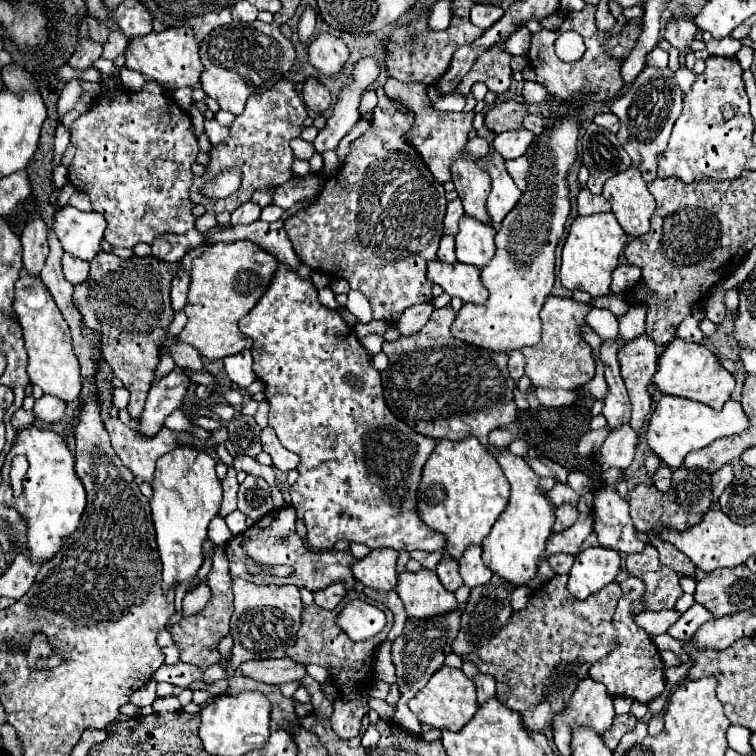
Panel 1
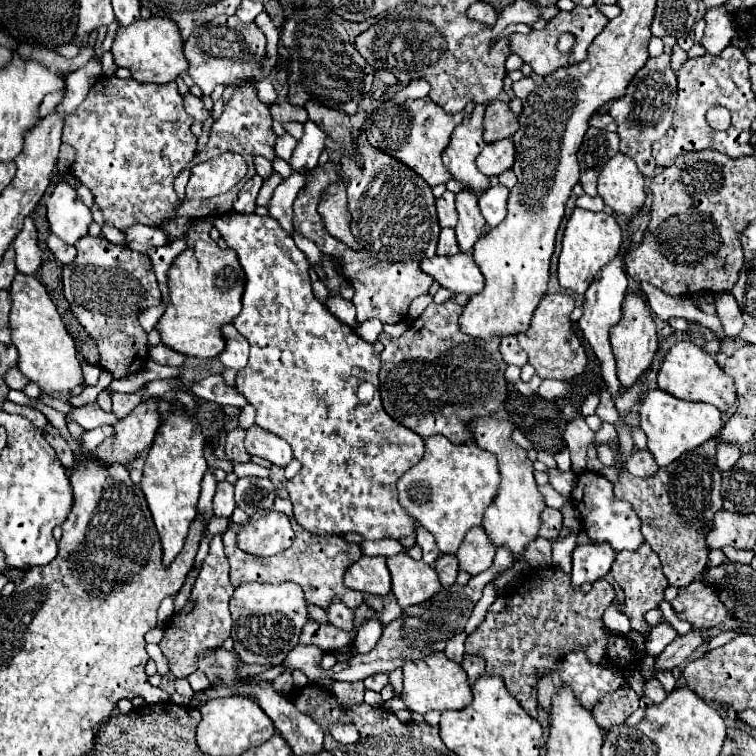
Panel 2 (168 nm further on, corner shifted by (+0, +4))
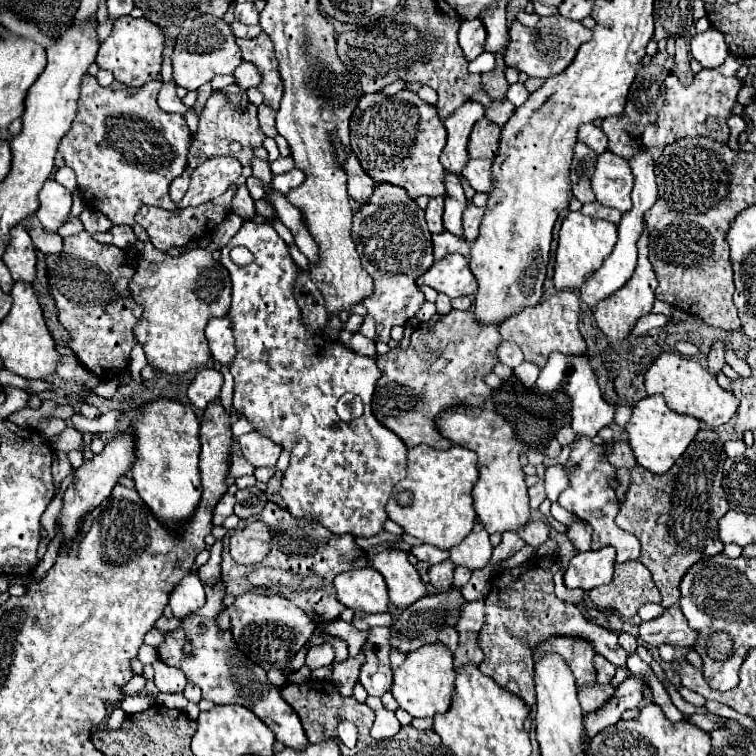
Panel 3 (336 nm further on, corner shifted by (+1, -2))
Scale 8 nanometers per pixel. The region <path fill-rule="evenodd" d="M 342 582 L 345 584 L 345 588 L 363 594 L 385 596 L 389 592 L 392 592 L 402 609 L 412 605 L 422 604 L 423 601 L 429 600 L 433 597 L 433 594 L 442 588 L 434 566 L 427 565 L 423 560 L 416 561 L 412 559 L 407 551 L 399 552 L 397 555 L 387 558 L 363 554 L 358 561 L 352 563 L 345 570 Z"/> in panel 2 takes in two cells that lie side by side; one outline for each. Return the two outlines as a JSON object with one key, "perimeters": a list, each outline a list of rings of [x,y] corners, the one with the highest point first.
{"perimeters":[[[[407,551],[387,557],[386,562],[391,575],[391,592],[402,609],[422,604],[442,588],[434,566],[412,559]]],[[[363,554],[358,561],[345,570],[342,577],[345,588],[371,594],[385,596],[391,592],[391,575],[387,567],[386,557]]]]}

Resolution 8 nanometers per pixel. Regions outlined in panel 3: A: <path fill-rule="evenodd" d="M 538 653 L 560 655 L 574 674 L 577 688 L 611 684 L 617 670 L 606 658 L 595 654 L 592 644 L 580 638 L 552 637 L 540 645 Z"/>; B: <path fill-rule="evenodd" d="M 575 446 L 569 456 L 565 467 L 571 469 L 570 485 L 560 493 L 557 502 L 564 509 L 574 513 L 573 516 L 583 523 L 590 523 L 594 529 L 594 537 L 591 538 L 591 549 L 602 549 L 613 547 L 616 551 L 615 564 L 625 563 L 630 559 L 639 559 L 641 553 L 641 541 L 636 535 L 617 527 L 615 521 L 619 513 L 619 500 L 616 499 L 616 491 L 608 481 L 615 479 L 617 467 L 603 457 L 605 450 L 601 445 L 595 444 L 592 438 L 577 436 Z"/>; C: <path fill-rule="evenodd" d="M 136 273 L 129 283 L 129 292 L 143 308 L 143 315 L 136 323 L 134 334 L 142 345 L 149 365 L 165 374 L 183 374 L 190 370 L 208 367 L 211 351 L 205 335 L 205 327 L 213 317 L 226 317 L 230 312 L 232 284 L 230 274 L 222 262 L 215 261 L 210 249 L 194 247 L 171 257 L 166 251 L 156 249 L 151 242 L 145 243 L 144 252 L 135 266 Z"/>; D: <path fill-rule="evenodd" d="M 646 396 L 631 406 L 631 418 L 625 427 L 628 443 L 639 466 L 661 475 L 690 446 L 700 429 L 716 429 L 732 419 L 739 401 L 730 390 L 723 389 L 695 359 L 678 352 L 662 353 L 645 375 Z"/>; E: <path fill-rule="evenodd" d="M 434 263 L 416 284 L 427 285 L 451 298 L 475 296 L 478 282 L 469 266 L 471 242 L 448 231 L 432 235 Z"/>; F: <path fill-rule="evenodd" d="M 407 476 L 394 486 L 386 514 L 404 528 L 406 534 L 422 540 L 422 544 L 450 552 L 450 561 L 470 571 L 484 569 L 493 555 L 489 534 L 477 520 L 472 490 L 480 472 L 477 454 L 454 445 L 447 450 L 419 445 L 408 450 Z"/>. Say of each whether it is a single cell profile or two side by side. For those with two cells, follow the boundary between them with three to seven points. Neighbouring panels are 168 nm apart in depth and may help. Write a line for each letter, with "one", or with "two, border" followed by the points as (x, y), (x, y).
A: two, border (595, 654), (592, 657), (592, 664), (597, 683)
B: one
C: one
D: two, border (646, 394), (658, 393), (673, 411), (689, 414), (704, 426)
E: two, border (467, 259), (459, 253), (452, 252), (438, 260), (434, 260)
F: two, border (477, 520), (468, 534), (450, 551)

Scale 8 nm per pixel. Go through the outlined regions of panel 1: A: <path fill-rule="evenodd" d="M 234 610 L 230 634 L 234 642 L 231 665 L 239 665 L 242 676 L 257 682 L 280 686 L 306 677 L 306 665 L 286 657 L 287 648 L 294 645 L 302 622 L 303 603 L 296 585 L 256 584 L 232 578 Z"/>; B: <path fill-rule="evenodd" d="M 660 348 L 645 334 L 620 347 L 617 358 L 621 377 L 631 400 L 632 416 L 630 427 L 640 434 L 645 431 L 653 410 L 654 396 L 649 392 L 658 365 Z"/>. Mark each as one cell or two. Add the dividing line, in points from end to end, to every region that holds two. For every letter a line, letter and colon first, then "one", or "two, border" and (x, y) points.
A: two, border (285, 656), (249, 659), (241, 663)
B: one

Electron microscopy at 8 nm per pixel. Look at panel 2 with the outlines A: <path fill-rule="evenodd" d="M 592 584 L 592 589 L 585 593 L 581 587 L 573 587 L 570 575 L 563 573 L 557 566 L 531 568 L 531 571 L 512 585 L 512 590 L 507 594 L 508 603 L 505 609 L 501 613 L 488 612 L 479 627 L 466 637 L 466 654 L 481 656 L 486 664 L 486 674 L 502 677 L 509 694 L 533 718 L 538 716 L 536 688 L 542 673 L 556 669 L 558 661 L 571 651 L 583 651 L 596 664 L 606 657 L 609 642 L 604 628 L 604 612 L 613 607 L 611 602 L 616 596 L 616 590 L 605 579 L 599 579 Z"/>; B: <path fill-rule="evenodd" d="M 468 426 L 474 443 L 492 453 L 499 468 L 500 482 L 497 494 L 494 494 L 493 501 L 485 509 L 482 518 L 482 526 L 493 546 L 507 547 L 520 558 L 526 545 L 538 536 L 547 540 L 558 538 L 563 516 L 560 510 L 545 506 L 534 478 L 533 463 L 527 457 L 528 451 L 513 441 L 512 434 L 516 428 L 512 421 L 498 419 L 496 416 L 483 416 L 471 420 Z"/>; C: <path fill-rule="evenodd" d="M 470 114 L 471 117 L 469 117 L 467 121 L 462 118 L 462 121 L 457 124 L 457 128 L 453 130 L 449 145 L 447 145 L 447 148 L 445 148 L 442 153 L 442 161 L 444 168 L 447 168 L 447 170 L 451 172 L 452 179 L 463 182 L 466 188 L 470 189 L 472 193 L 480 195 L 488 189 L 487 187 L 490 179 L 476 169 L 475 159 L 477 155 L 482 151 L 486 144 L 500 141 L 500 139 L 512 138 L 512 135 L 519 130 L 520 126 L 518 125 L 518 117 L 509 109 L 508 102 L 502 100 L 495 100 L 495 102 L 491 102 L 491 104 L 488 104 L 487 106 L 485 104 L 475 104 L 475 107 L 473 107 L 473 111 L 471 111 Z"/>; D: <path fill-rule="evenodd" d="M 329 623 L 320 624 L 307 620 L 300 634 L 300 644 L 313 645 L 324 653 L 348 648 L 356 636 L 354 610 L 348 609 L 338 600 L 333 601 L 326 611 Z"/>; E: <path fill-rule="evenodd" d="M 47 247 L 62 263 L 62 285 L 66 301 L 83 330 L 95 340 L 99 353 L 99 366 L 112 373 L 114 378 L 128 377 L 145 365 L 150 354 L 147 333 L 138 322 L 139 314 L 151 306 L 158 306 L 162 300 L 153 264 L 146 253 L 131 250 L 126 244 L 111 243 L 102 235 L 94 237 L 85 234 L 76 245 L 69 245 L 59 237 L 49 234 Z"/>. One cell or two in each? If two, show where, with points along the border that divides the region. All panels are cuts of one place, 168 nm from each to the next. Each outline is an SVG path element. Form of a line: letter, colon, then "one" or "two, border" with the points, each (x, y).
A: one
B: two, border (546, 506), (540, 513), (538, 535)
C: two, border (486, 106), (481, 123), (482, 139), (486, 143)
D: two, border (329, 622), (345, 631), (355, 630)
E: two, border (74, 246), (76, 254), (72, 262), (62, 265)

